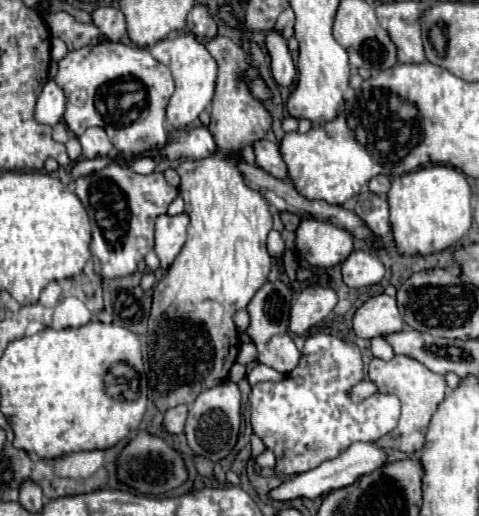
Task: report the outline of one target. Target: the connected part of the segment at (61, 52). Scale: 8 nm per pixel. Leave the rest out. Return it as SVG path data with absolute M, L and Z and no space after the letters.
M53 38L53 40L51 40L51 58L53 58L55 62L59 62L65 54L67 54L65 42L63 42L61 38Z

